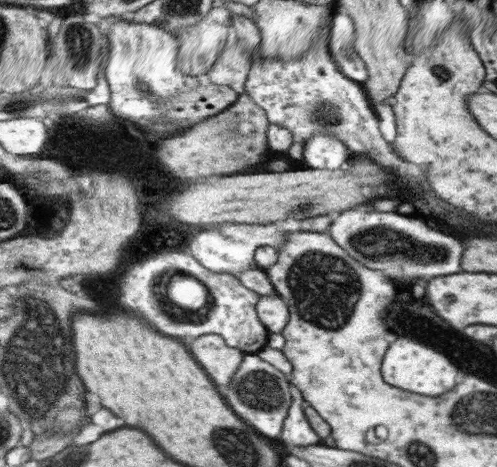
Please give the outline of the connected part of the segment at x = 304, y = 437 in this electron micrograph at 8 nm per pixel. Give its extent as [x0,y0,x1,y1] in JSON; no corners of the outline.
[283,396,319,446]

